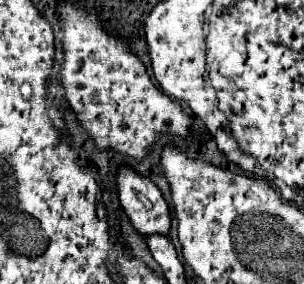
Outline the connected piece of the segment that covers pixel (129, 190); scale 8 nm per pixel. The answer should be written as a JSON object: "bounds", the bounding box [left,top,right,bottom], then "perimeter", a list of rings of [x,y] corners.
{"bounds":[117,166,171,236],"perimeter":[[[127,166],[119,168],[117,184],[119,184],[121,206],[129,216],[133,228],[141,236],[151,234],[169,236],[171,228],[169,206],[163,200],[159,188],[149,178],[141,178]]]}

